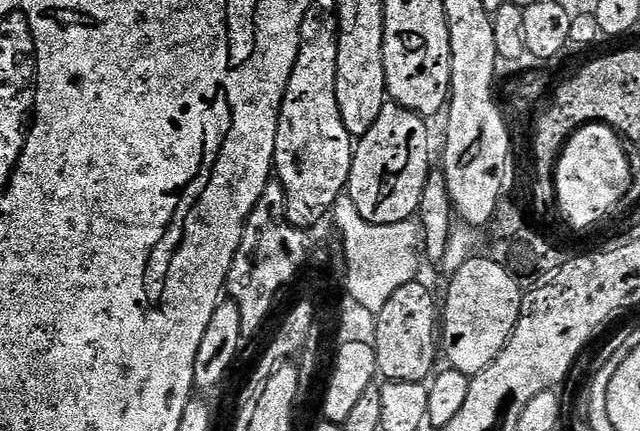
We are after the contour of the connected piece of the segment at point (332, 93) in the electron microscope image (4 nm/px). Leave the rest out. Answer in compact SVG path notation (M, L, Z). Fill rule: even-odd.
M309 21L306 26L306 37L300 48L300 60L288 84L282 111L286 119L286 142L288 138L288 150L292 153L292 159L289 162L281 161L278 166L278 178L284 181L283 193L286 195L287 219L295 227L312 228L315 222L322 221L341 201L340 193L344 189L347 191L350 186L354 169L354 136L348 130L348 123L345 122L344 114L340 111L336 89L336 81L340 79L339 64L340 39L337 23L335 26L332 22Z

